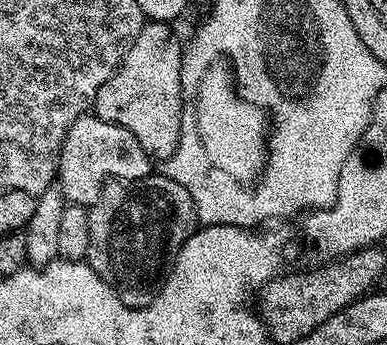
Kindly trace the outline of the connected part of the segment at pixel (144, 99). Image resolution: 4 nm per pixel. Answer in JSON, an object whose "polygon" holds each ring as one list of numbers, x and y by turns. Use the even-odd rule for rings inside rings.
{"polygon":[[148,20,133,39,119,70,97,91,94,116,125,127,152,159,166,159,177,151,185,94,181,83,184,42,166,21]]}

